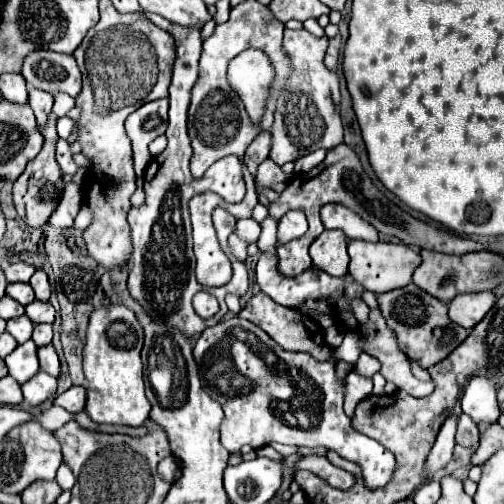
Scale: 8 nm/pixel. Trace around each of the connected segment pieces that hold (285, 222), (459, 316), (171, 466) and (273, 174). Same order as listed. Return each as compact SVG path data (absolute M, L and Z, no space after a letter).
M285 213L279 219L279 233L277 233L277 247L283 243L289 243L289 239L303 237L303 231L307 231L307 219L303 213Z
M493 291L459 293L455 299L447 303L449 319L465 329L471 329L487 315L487 311L495 305L495 301L497 297Z
M173 456L163 459L158 465L158 471L159 475L171 484L181 476L181 469Z
M265 159L257 169L257 177L255 177L257 189L271 189L271 185L287 181L289 181L289 177L271 159Z

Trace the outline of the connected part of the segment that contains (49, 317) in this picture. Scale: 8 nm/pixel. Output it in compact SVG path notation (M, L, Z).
M35 299L33 303L29 303L25 307L25 315L33 321L33 323L53 323L55 319L55 309L49 301L39 301Z

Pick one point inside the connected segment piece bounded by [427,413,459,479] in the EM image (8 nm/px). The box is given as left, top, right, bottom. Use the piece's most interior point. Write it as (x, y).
(440, 455)

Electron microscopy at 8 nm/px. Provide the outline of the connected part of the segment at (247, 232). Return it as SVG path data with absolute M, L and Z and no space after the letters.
M239 219L234 231L239 237L247 239L249 244L257 242L260 232L260 225L255 219Z

